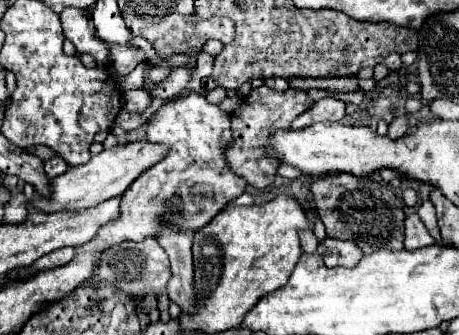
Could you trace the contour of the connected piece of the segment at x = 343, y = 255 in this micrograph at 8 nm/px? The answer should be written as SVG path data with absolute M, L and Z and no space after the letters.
M325 239L319 243L317 253L323 257L327 267L353 267L363 257L361 249L353 241L341 241L341 239Z

